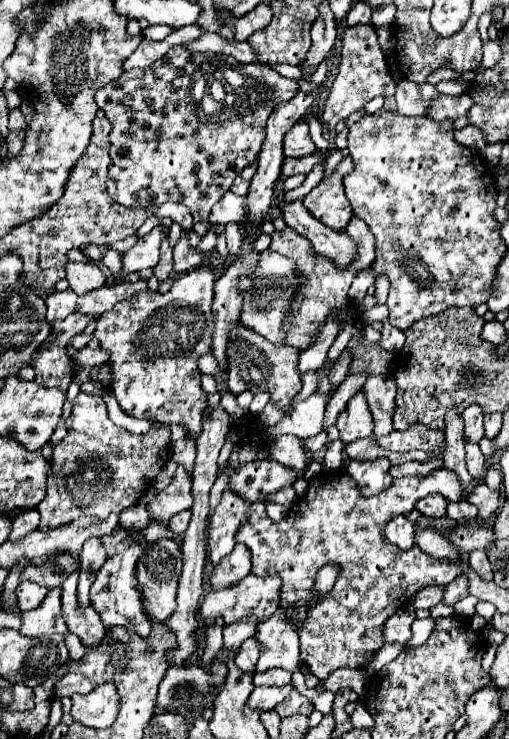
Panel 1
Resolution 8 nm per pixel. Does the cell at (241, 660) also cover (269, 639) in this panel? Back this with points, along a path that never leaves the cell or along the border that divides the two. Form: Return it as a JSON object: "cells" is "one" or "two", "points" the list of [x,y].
{"cells":"two","points":[[251,672],[254,670],[254,667],[258,662],[260,654],[259,643],[256,641],[255,637]]}

